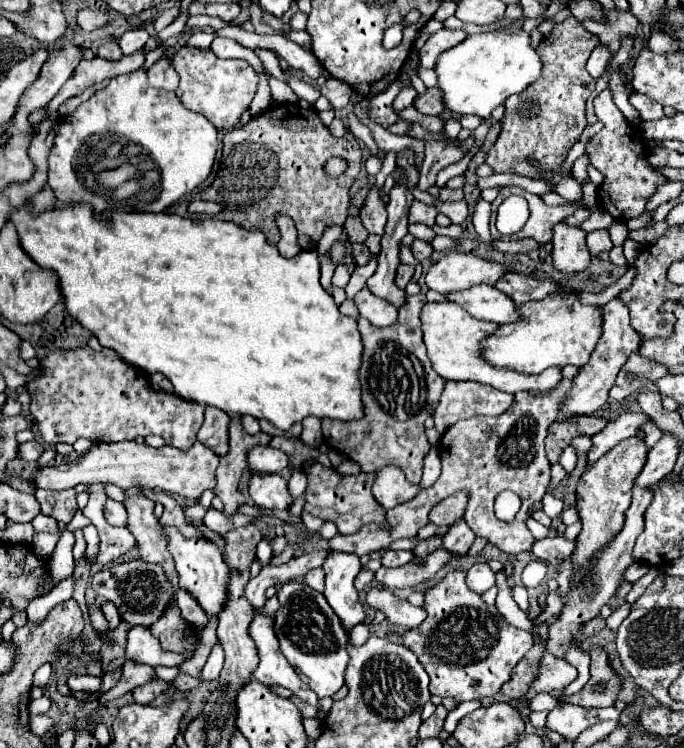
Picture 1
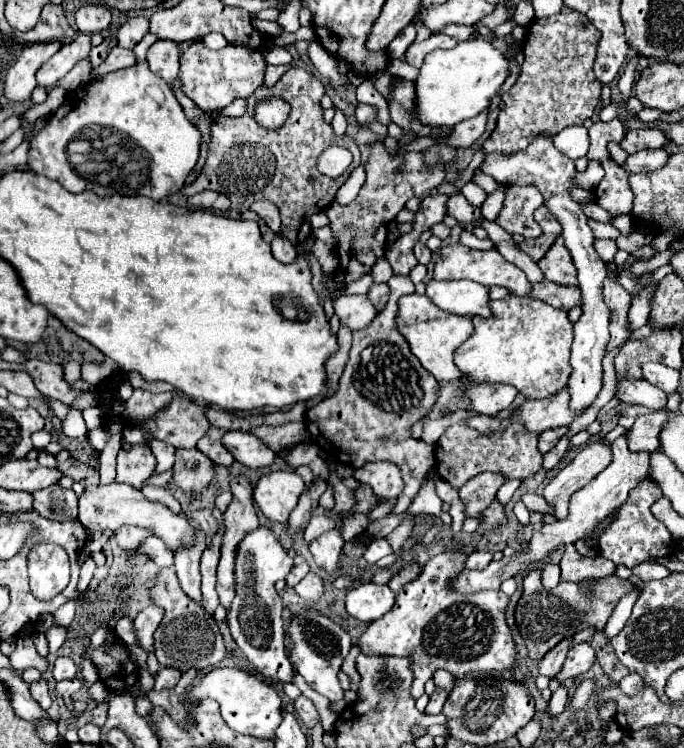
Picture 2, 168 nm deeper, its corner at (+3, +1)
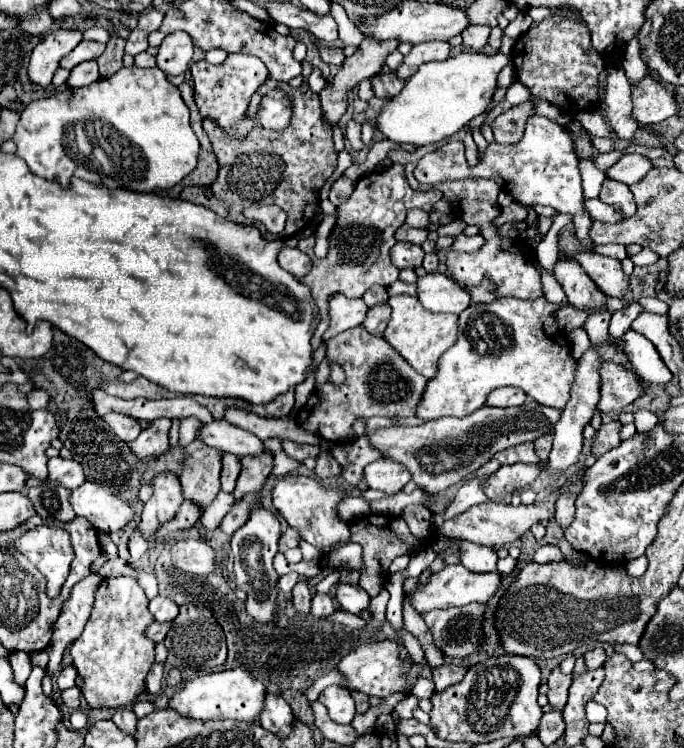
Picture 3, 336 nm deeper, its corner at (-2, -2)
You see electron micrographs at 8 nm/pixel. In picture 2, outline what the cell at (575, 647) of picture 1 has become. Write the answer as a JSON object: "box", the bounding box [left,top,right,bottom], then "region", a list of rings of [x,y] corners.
{"box":[549,687,567,719],"region":[[[559,687],[559,689],[553,693],[551,701],[549,701],[549,717],[551,717],[551,719],[559,717],[559,715],[565,711],[565,707],[567,707],[567,689]]]}

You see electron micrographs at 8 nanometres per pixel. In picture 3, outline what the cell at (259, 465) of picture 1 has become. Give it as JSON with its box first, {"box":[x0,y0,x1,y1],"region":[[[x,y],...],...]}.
{"box":[198,420,264,458],"region":[[[214,420],[210,424],[204,424],[198,436],[204,444],[214,446],[222,452],[230,452],[238,458],[258,456],[258,452],[264,452],[264,442],[258,436],[234,424],[228,424],[226,420]]]}

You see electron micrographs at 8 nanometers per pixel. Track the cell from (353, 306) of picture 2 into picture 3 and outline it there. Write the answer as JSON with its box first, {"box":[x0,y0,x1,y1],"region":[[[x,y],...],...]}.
{"box":[324,294,368,340],"region":[[[336,294],[334,298],[330,298],[330,328],[324,332],[324,338],[328,340],[348,328],[360,326],[362,320],[366,318],[366,312],[368,306],[364,304],[362,298],[348,300],[342,294]]]}

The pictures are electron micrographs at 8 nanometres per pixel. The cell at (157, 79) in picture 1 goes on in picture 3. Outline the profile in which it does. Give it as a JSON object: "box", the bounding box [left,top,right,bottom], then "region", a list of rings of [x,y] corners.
{"box":[156,32,192,76],"region":[[[174,32],[166,36],[158,48],[156,66],[166,76],[180,76],[188,70],[192,58],[192,40],[186,32]]]}

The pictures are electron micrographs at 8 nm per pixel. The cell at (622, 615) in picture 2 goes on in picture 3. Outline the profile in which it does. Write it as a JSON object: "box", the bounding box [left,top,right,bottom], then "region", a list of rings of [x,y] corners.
{"box":[608,642,642,662],"region":[[[608,642],[608,646],[610,646],[614,652],[622,652],[622,654],[624,654],[628,660],[632,660],[632,662],[642,660],[640,650],[638,650],[636,646],[632,646],[632,644],[616,644],[616,642]]]}

